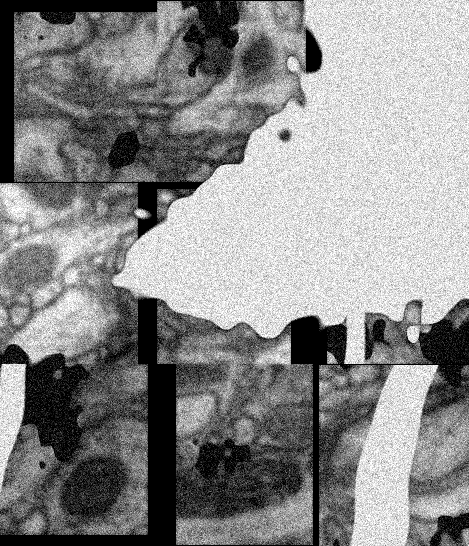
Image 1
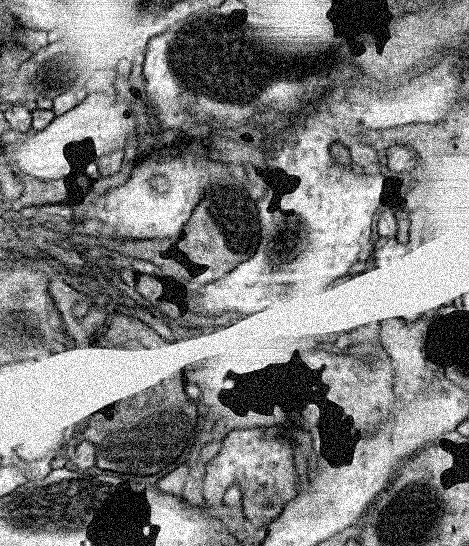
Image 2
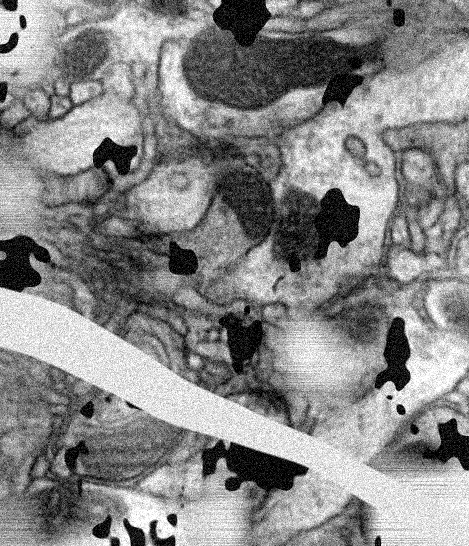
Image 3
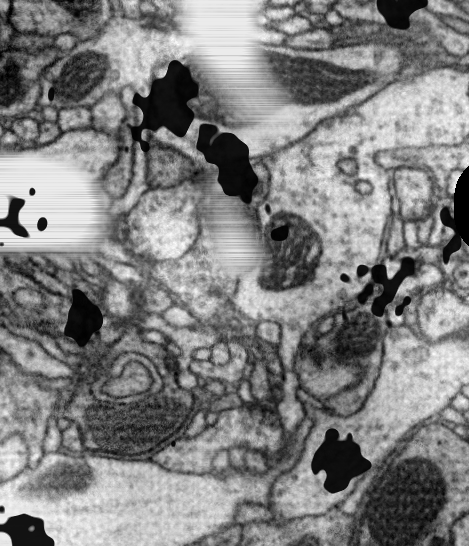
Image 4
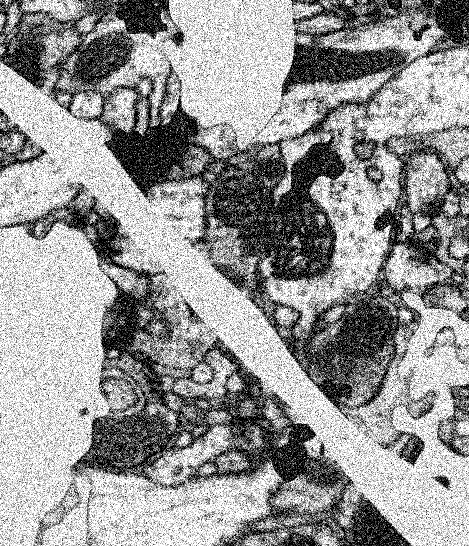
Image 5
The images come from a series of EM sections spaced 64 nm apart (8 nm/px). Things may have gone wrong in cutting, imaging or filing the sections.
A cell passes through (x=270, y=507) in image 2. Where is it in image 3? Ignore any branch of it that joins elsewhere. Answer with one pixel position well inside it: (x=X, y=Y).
(x=244, y=494)

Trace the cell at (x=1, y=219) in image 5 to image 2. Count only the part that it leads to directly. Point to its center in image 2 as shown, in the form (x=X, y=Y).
(x=101, y=125)

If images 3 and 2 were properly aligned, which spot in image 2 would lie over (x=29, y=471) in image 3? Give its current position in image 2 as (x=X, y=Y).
(x=49, y=462)

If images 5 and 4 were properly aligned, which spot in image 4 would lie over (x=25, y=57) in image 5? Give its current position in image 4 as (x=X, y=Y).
(x=14, y=69)

